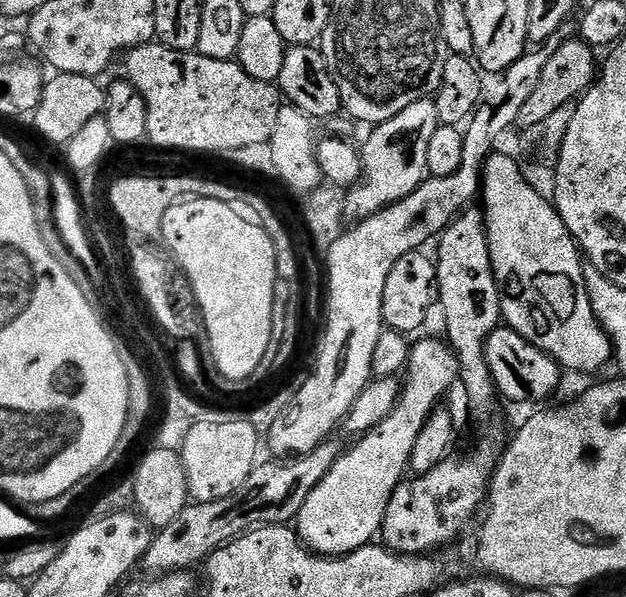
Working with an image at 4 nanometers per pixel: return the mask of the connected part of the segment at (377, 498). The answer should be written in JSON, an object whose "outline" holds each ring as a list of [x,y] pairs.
{"outline":[[[443,337],[441,338],[424,338],[421,342],[411,345],[406,366],[409,371],[412,369],[414,374],[412,384],[405,387],[403,396],[390,414],[372,430],[365,431],[353,447],[345,449],[334,468],[322,478],[318,488],[314,488],[310,496],[306,496],[306,504],[302,504],[300,513],[294,519],[294,526],[300,541],[309,549],[329,556],[338,556],[369,545],[375,539],[372,537],[375,534],[377,537],[383,531],[390,496],[394,496],[398,484],[403,482],[409,473],[414,444],[418,444],[418,432],[422,432],[424,423],[428,421],[433,410],[445,401],[446,395],[457,385],[460,378],[460,362],[456,358],[456,351]]]}

